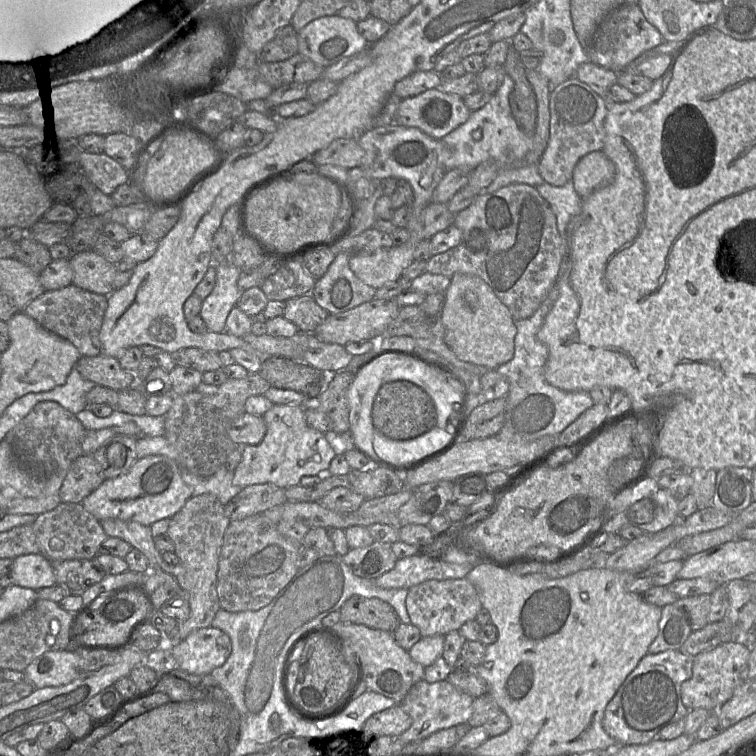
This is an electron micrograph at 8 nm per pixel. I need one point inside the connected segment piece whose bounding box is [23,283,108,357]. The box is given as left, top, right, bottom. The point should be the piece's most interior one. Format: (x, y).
(75, 314)

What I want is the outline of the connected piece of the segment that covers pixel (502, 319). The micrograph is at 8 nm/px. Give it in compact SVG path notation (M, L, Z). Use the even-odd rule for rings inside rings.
M455 274L446 292L426 296L421 309L429 318L441 318L445 343L460 360L494 369L512 359L517 333L515 319L509 308L481 278Z

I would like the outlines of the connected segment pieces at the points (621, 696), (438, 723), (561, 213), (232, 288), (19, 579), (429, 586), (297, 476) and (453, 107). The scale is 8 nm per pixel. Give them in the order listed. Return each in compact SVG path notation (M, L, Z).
M667 650L657 654L647 653L640 660L607 704L603 716L604 730L619 746L648 744L658 737L662 728L687 715L689 710L682 702L681 685L692 675L693 657L679 650Z
M425 679L414 684L400 703L400 707L412 718L410 728L399 737L405 743L422 741L442 729L467 723L472 715L475 698L462 692L447 680L429 683Z
M573 181L563 186L553 186L547 182L536 187L539 194L549 203L557 219L557 227L566 238L570 221L582 211L582 198L577 194Z
M231 261L216 266L216 282L211 293L203 299L198 315L204 320L208 331L222 333L226 320L241 295L238 279L241 270Z
M41 553L15 558L11 575L14 578L14 585L34 591L56 584L54 565Z
M467 577L447 580L428 580L408 589L406 608L411 623L419 628L422 637L447 635L458 631L464 623L476 619L482 602Z
M273 405L263 416L266 433L257 445L246 445L242 459L234 471L233 484L241 489L270 483L282 489L299 485L304 476L325 475L334 456L325 435L311 428L305 419L305 407Z
M434 88L402 99L395 124L418 128L428 136L441 140L464 124L471 113L460 96Z

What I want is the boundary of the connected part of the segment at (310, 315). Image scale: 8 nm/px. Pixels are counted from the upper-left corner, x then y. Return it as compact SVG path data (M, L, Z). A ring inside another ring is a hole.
M311 294L286 301L284 317L298 327L302 333L314 333L330 313L320 307Z

